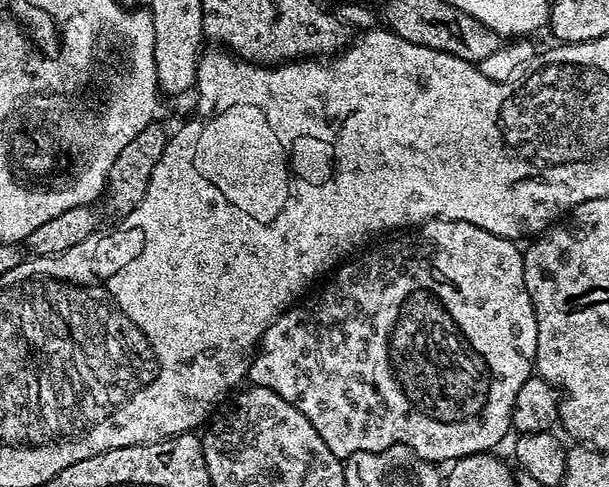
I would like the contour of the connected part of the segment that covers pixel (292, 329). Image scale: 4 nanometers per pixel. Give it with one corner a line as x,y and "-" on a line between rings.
426,220
415,230
397,236
400,236
397,240
388,240
365,256
345,259
335,269
336,277
321,292
313,291
277,316
259,342
247,379
255,387
274,390
274,394
286,398
318,430
318,438
341,458
359,452
381,452
395,444
404,444
418,458
433,462
451,462
470,454
492,452
510,433
514,398
518,398
522,382
533,376
536,363
538,322
524,281
524,253
511,240
457,220

